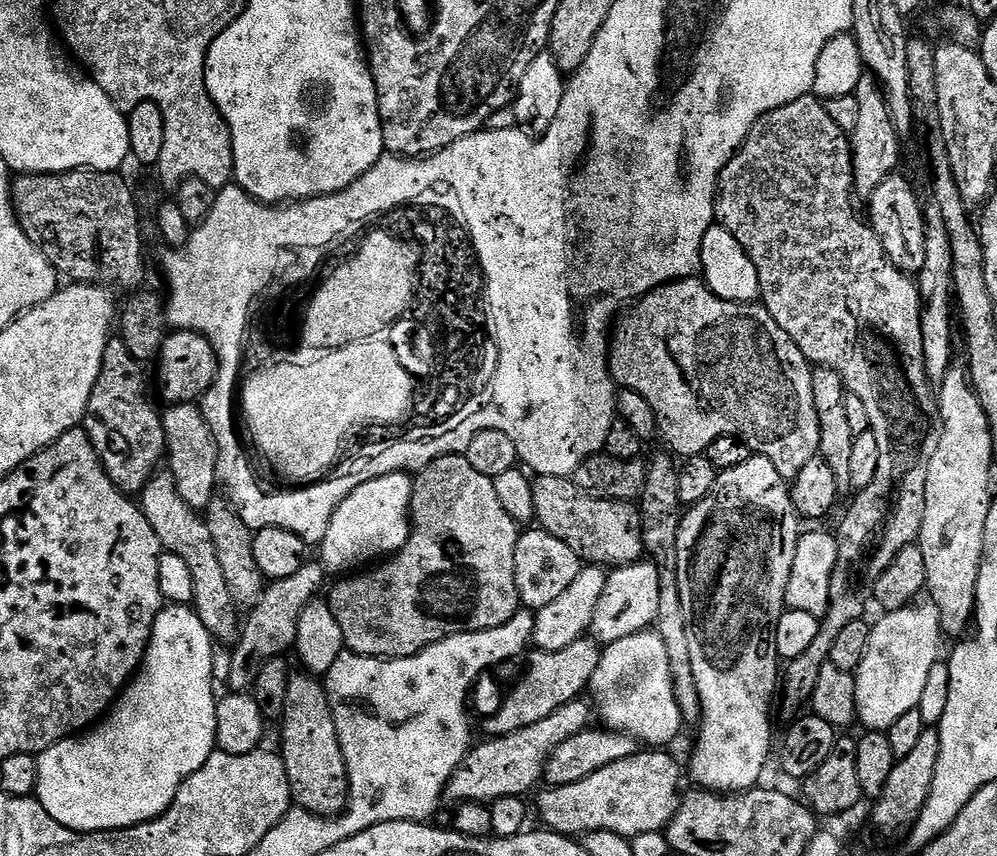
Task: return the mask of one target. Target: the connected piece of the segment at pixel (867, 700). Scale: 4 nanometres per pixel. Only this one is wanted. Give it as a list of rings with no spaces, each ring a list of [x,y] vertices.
[[[913,602],[896,612],[885,611],[880,621],[872,624],[870,642],[866,654],[855,670],[856,678],[856,715],[859,723],[868,730],[887,730],[910,710],[918,708],[922,690],[926,686],[926,677],[930,669],[938,663],[940,656],[940,614],[931,602]]]

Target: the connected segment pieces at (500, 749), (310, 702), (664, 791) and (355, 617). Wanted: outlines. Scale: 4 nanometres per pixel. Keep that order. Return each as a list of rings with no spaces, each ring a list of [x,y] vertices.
[[[584,698],[571,700],[563,704],[550,718],[542,718],[542,722],[534,722],[534,726],[526,726],[514,734],[506,734],[485,739],[485,744],[473,747],[462,758],[462,762],[454,770],[450,782],[444,788],[444,800],[455,802],[491,802],[507,796],[523,797],[537,783],[541,783],[546,762],[550,754],[566,738],[574,738],[583,728],[589,727],[594,712],[589,701]]]
[[[311,674],[289,675],[286,706],[282,717],[284,724],[284,748],[282,755],[286,766],[286,778],[290,782],[292,799],[297,805],[319,816],[337,815],[348,806],[348,771],[342,754],[342,746],[338,742],[338,730],[334,726],[334,718],[330,710],[328,693],[323,683]]]
[[[638,750],[622,762],[602,766],[598,774],[574,782],[574,786],[545,787],[536,800],[545,829],[561,836],[583,837],[590,832],[613,832],[629,838],[664,832],[680,805],[680,764],[668,750]]]
[[[453,454],[450,456],[440,456],[437,460],[432,460],[428,464],[423,465],[419,469],[420,477],[415,477],[412,485],[412,511],[410,513],[410,519],[412,521],[412,533],[408,536],[406,546],[402,546],[402,550],[392,553],[383,562],[377,563],[371,570],[360,570],[355,574],[345,575],[332,588],[332,593],[326,596],[330,610],[334,610],[334,618],[338,618],[338,626],[342,626],[342,638],[344,639],[344,647],[347,651],[355,652],[357,656],[379,656],[385,660],[401,660],[407,656],[417,656],[422,650],[428,649],[431,644],[443,644],[444,639],[448,636],[453,636],[459,632],[481,632],[482,630],[490,630],[494,626],[502,626],[506,622],[510,622],[510,618],[514,618],[514,614],[521,611],[522,605],[520,602],[520,595],[518,594],[518,582],[516,581],[516,575],[514,574],[514,550],[518,546],[520,541],[521,529],[518,527],[514,518],[510,518],[510,514],[506,514],[506,509],[502,507],[502,502],[498,502],[498,490],[494,490],[494,479],[486,474],[478,474],[478,470],[474,470],[474,466],[470,466],[467,455]]]

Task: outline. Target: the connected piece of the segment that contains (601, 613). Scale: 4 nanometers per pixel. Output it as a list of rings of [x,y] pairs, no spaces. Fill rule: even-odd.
[[[641,558],[634,564],[613,567],[606,578],[606,588],[598,598],[598,606],[588,627],[591,639],[601,646],[630,638],[630,634],[647,632],[658,618],[658,602],[662,595],[660,568],[651,559]]]

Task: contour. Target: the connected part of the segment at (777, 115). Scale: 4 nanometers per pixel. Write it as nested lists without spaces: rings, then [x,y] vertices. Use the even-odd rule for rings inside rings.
[[[809,94],[790,102],[786,106],[778,106],[770,110],[750,130],[750,134],[744,139],[744,145],[732,155],[732,160],[725,166],[720,175],[720,181],[716,184],[716,220],[719,227],[724,228],[746,250],[750,262],[758,270],[760,279],[760,294],[762,305],[773,315],[775,322],[782,326],[783,330],[797,343],[799,350],[808,359],[812,366],[825,366],[832,368],[844,379],[844,387],[851,395],[862,398],[862,406],[866,406],[868,415],[868,427],[878,438],[878,474],[874,474],[874,482],[870,486],[859,489],[851,497],[852,505],[848,508],[848,513],[840,520],[840,532],[835,533],[836,545],[838,546],[838,562],[834,564],[832,577],[830,578],[830,590],[828,591],[828,612],[820,620],[818,638],[814,638],[814,643],[806,654],[798,658],[787,661],[782,672],[782,696],[784,692],[784,708],[788,712],[799,713],[800,707],[807,705],[814,694],[814,686],[818,686],[818,674],[822,674],[822,666],[829,663],[828,655],[834,646],[834,638],[838,638],[838,633],[850,626],[850,622],[858,622],[865,619],[868,604],[873,603],[873,588],[878,582],[879,576],[897,558],[900,551],[908,545],[915,545],[920,538],[922,530],[922,514],[926,514],[926,473],[930,470],[930,458],[934,458],[934,450],[938,450],[938,438],[940,437],[940,406],[938,403],[937,389],[930,382],[926,372],[926,354],[922,344],[922,310],[924,303],[920,301],[920,285],[909,273],[903,272],[896,266],[888,254],[878,234],[872,228],[871,223],[863,215],[856,213],[857,201],[854,199],[854,189],[856,183],[852,175],[854,166],[852,165],[852,142],[849,133],[843,132],[834,121],[830,119],[830,114],[826,114],[824,109],[825,101]]]

